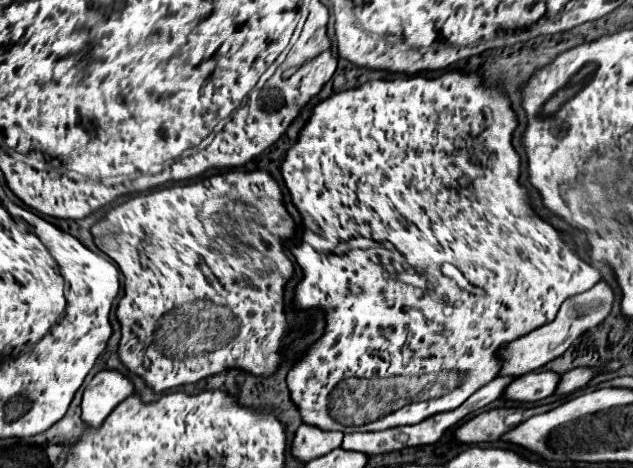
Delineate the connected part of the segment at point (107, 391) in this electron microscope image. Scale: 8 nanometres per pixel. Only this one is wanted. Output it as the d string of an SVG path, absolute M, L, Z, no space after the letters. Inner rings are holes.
M100 370L84 390L82 420L90 426L100 426L112 408L132 392L134 386L128 376L118 370Z

